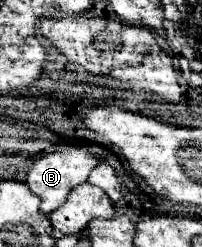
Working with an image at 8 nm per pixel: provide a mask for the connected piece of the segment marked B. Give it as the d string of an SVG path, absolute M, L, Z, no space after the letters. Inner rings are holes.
M70 147L66 151L58 151L58 153L50 153L50 155L44 155L40 157L30 169L28 169L28 175L26 175L26 185L30 187L30 191L34 195L38 195L42 199L40 203L40 209L44 213L52 213L56 207L60 207L60 203L64 203L64 199L68 197L68 191L74 187L74 185L80 185L80 183L86 183L88 175L92 173L92 167L96 167L98 159L90 153L84 153L84 151L78 151L78 147Z

